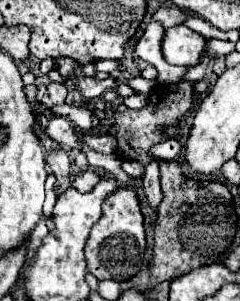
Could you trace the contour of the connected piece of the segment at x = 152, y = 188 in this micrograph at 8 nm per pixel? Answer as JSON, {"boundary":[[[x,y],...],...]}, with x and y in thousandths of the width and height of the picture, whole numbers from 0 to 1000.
{"boundary":[[[658,522],[650,535],[625,535],[617,555],[608,555],[608,575],[592,588],[592,608],[600,608],[600,641],[608,641],[608,661],[625,668],[633,694],[658,694],[667,668],[675,668],[675,628],[667,628],[667,588],[658,588]]]}

